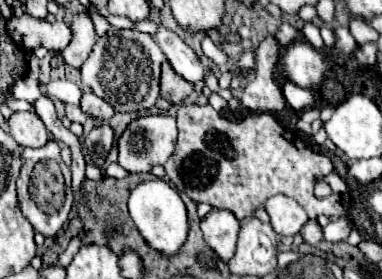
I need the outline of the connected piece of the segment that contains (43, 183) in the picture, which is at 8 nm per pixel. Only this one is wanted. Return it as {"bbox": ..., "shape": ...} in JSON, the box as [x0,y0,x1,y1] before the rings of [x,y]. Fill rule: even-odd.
{"bbox":[18,140,74,238],"shape":[[[50,140],[50,144],[36,148],[36,150],[24,148],[22,170],[18,176],[18,202],[20,202],[22,214],[34,226],[34,230],[44,234],[46,238],[54,236],[68,220],[68,214],[70,214],[70,208],[74,202],[72,184],[70,184],[70,170],[60,160],[60,148],[54,140]],[[44,206],[46,206],[46,210],[44,210]]]}

